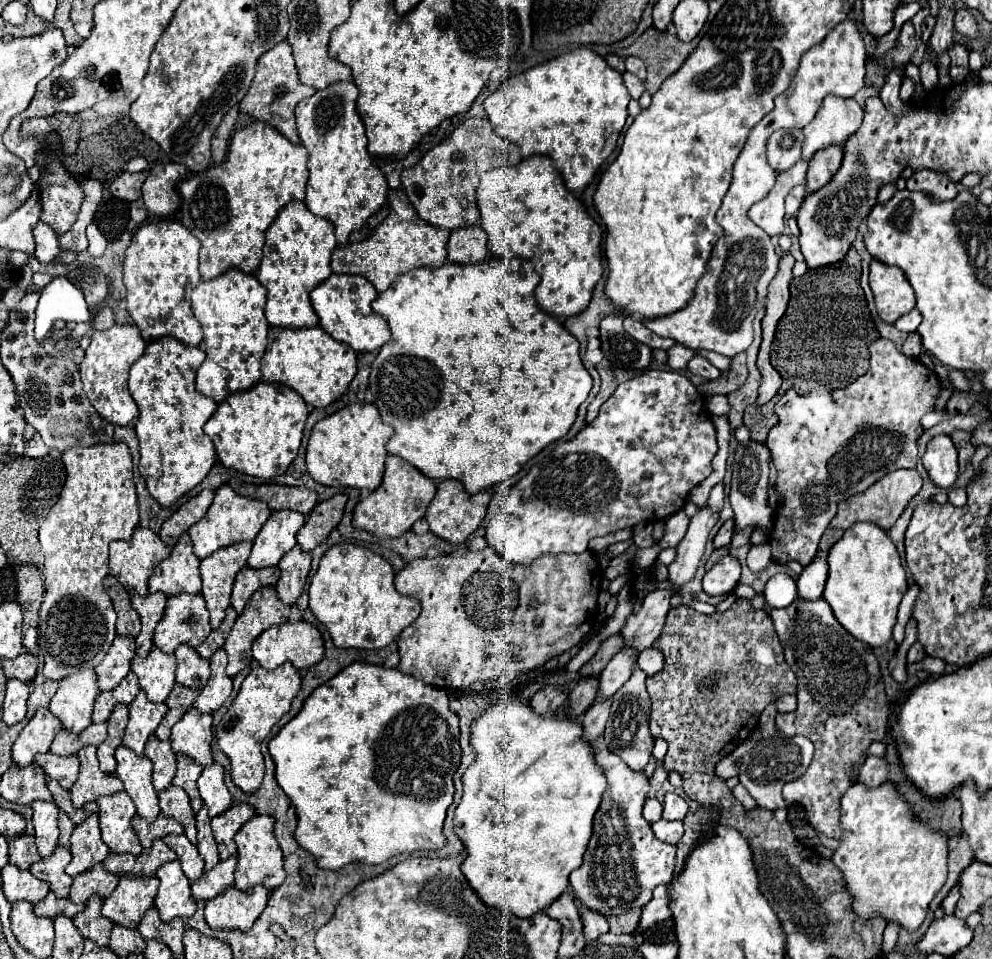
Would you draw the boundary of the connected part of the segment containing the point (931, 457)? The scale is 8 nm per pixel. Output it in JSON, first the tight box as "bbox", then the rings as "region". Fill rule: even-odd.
{"bbox":[922,436,958,490],"region":[[[936,436],[928,442],[926,454],[922,458],[930,480],[942,488],[950,490],[958,478],[958,452],[950,436]]]}

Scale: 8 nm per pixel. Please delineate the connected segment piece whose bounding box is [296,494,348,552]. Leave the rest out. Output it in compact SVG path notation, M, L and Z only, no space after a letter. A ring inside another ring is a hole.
M334 494L332 498L316 504L316 508L308 514L304 526L296 534L296 540L304 552L314 550L320 542L328 538L330 530L338 526L344 514L346 500L348 500L346 494Z

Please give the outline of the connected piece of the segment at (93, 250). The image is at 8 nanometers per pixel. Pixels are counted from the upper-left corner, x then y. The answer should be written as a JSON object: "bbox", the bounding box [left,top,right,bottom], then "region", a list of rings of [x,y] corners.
{"bbox":[86,222,108,258],"region":[[[90,222],[90,224],[88,224],[86,234],[88,234],[88,240],[90,240],[90,246],[88,246],[90,256],[94,256],[94,258],[102,256],[102,254],[104,254],[104,250],[106,250],[106,244],[108,244],[108,242],[106,242],[106,238],[104,238],[104,234],[98,230],[98,226],[96,226],[94,222]]]}

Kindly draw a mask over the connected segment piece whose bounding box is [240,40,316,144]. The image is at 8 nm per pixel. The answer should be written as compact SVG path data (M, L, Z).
M282 40L278 42L272 50L264 52L258 58L256 64L256 76L252 80L252 86L248 90L248 94L242 98L240 102L240 110L244 110L246 114L268 122L272 128L276 128L278 132L282 132L290 142L300 144L298 132L296 132L296 118L294 118L294 108L300 100L304 100L306 96L312 96L316 90L310 86L304 86L298 78L296 66L294 66L294 56L292 56L292 46Z

